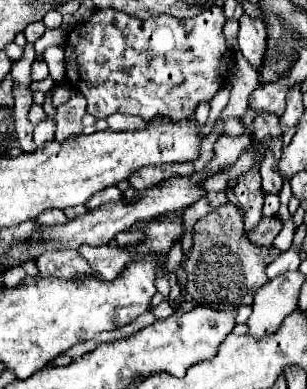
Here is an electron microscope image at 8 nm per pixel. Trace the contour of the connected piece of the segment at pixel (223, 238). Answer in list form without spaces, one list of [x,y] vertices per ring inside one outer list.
[[[227,203],[217,207],[193,227],[193,249],[183,261],[183,269],[187,271],[187,295],[197,305],[217,311],[235,311],[239,305],[251,305],[255,291],[269,281],[265,267],[277,255],[281,255],[281,251],[275,247],[261,249],[247,241],[243,219],[235,205]]]

